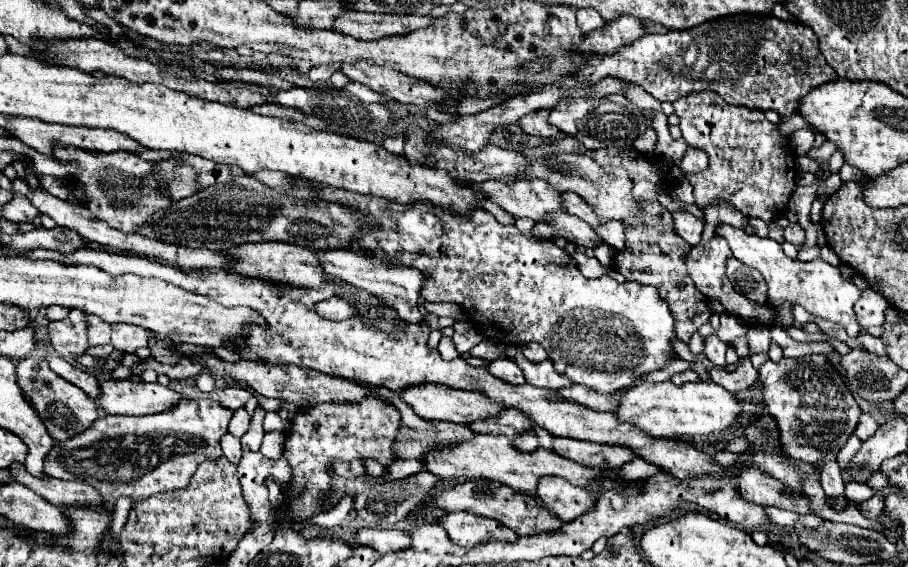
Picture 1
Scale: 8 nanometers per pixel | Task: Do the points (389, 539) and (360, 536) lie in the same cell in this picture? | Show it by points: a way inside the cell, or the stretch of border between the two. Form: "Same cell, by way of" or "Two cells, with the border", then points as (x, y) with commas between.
Same cell, by way of (375, 533)

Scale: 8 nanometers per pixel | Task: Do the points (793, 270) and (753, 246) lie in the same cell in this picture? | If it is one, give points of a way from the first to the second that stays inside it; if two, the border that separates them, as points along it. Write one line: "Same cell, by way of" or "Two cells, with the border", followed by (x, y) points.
Same cell, by way of (771, 261)

